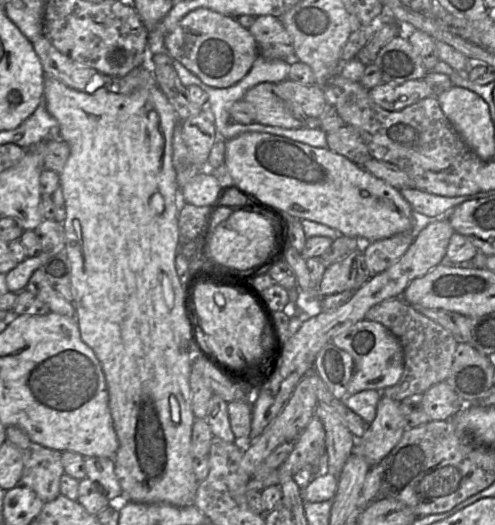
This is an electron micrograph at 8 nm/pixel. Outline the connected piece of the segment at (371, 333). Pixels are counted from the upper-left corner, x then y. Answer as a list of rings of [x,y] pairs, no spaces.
[[[363,319],[334,336],[331,342],[346,351],[353,359],[353,374],[346,397],[364,390],[382,392],[394,386],[404,370],[404,351],[398,338],[379,322]]]

